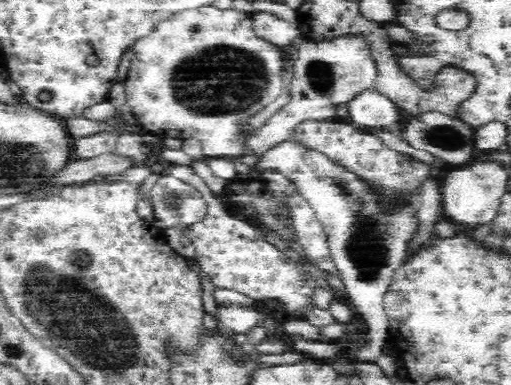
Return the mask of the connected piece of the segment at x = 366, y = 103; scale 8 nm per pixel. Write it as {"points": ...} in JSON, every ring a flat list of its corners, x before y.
{"points":[[374,89,361,92,361,95,351,100,348,111,359,127,373,127,379,132,401,131,409,118,395,101]]}

